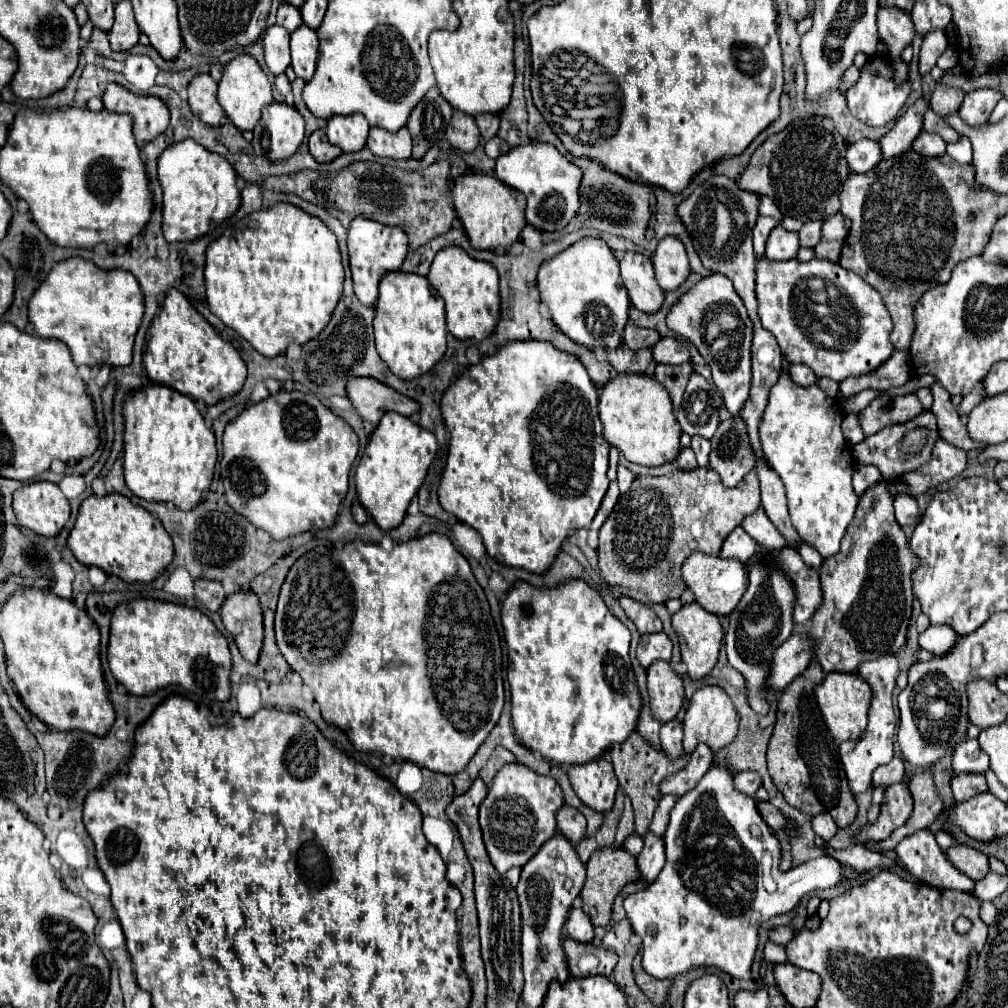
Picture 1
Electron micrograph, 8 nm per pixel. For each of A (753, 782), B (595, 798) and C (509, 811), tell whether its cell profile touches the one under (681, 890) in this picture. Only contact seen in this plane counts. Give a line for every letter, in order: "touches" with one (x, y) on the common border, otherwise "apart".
A: touches (739, 790)
B: apart
C: apart

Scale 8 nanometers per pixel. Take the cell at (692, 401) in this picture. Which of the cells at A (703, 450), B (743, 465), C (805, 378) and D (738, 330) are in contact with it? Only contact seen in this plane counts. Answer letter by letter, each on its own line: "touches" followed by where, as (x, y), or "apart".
A: touches (701, 437)
B: touches (715, 431)
C: apart
D: touches (717, 390)

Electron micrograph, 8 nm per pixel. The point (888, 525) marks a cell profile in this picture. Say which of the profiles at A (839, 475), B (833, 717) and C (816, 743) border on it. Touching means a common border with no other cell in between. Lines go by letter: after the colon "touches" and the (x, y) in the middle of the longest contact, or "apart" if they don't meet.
A: touches (846, 530)
B: touches (840, 671)
C: touches (820, 666)

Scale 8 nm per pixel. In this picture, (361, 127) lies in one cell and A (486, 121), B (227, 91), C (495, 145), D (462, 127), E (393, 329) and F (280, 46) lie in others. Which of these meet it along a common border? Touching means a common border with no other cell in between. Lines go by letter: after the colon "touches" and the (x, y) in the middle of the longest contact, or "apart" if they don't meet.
A: apart
B: apart
C: apart
D: apart
E: apart
F: apart

